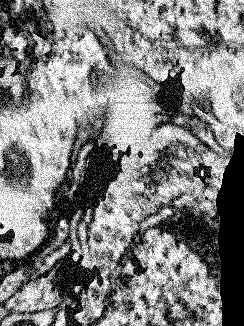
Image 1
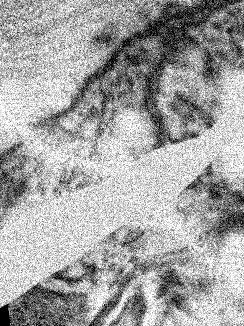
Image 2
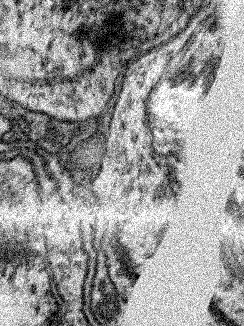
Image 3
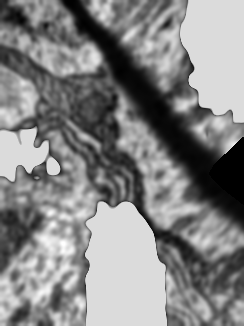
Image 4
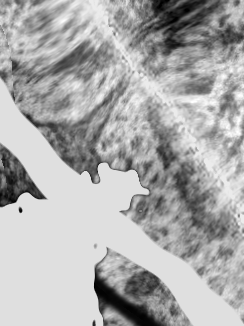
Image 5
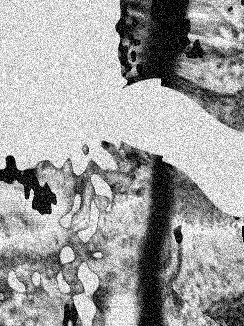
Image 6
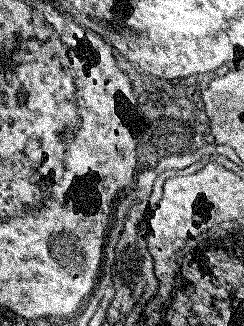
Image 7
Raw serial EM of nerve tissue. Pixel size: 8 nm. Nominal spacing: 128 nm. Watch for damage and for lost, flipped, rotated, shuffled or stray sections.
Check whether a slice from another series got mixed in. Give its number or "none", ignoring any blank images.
2

